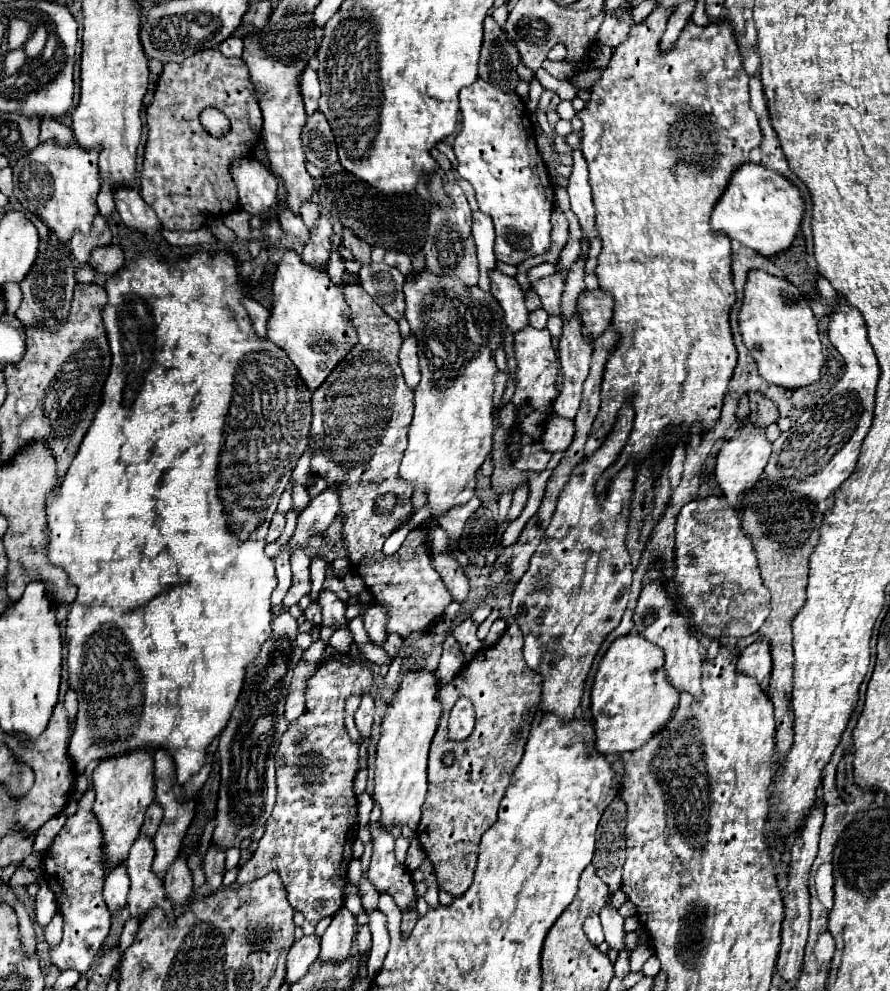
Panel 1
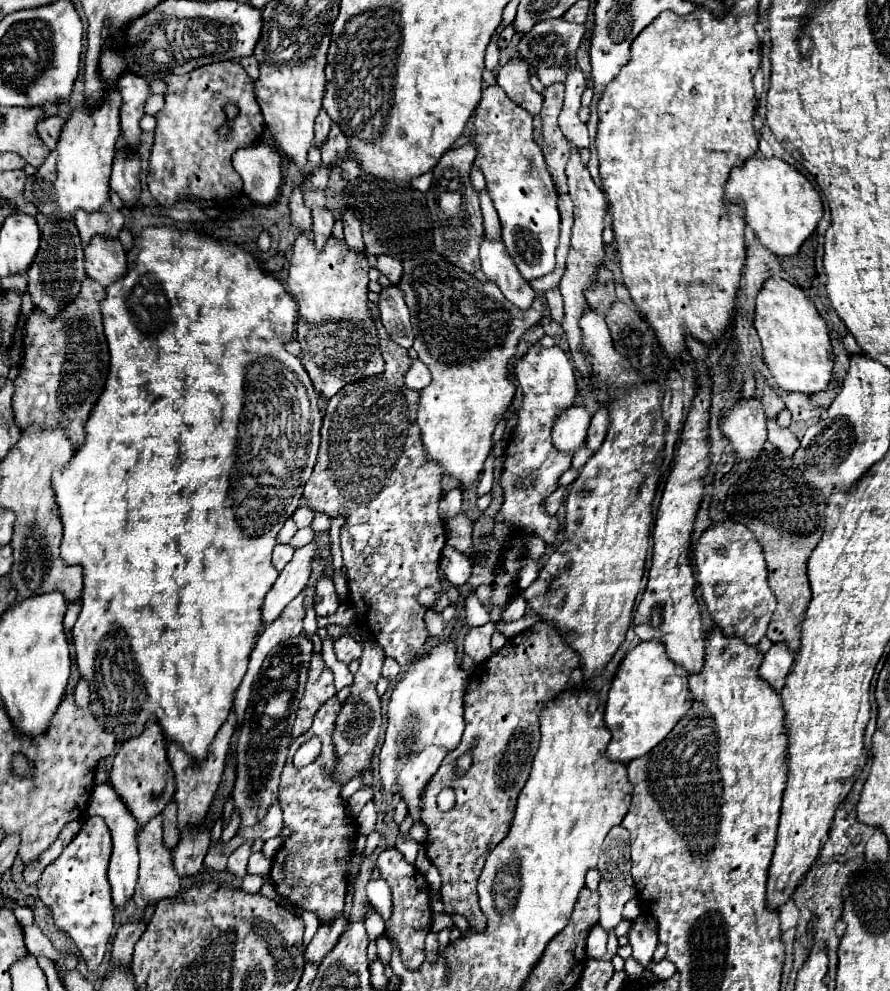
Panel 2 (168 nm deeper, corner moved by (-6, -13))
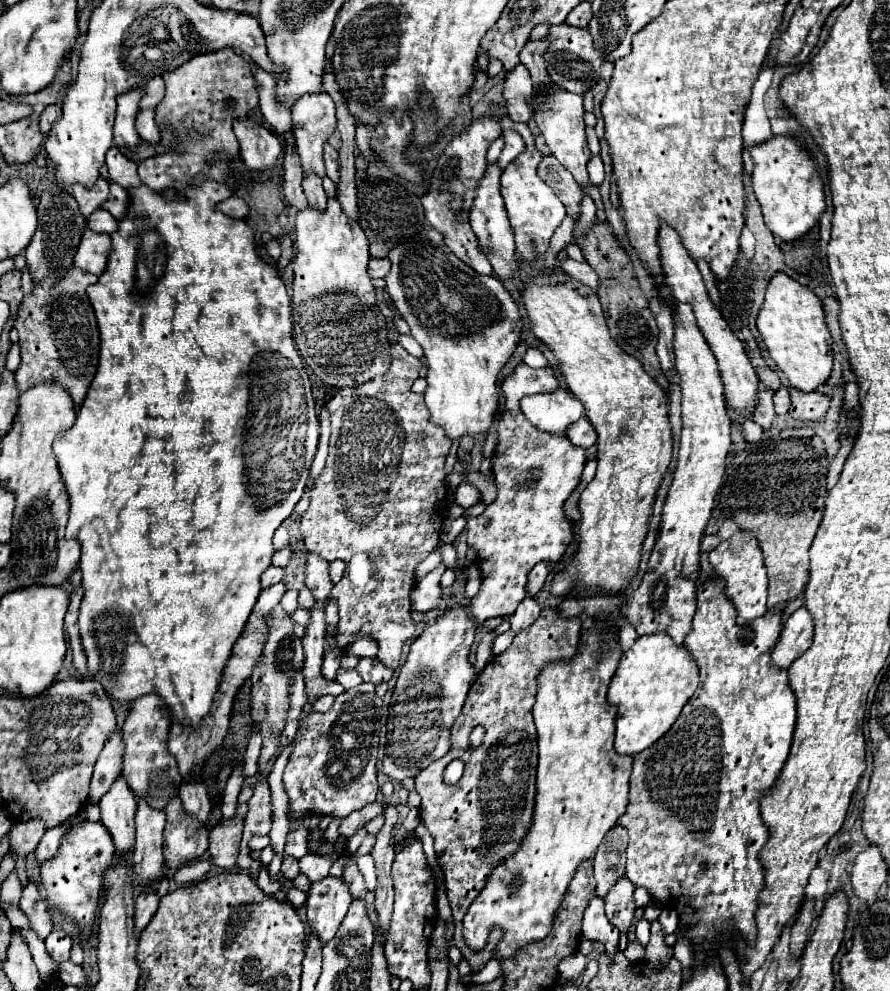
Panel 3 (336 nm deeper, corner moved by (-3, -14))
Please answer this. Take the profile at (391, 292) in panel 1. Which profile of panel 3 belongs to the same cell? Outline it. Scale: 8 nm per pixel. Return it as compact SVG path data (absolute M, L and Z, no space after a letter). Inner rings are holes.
M401 335L399 337L399 345L403 345L411 355L415 355L415 357L423 357L423 347L413 339L413 337L407 337L407 335Z

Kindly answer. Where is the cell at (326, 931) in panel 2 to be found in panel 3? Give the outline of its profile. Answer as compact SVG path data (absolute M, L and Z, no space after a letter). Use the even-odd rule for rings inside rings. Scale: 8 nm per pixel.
M325 877L323 881L313 883L307 897L307 921L317 931L323 945L337 933L351 901L353 897L343 879Z

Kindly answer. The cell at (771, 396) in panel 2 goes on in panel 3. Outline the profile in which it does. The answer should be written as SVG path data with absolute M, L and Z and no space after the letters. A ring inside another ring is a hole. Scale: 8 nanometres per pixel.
M739 251L737 261L733 263L733 267L731 267L731 271L729 271L729 275L727 275L727 279L717 281L717 289L719 289L719 297L721 297L721 313L723 313L725 321L731 325L731 329L735 331L735 335L745 343L745 351L747 351L747 355L751 357L751 363L755 365L757 377L759 377L767 387L777 389L777 387L781 385L781 381L779 381L777 373L765 363L765 359L763 359L763 355L761 355L761 347L757 345L755 337L749 333L749 323L743 321L743 317L749 317L749 309L751 309L751 303L747 303L747 301L753 299L753 291L751 291L751 289L753 289L753 269L751 269L751 261L745 259L743 251Z

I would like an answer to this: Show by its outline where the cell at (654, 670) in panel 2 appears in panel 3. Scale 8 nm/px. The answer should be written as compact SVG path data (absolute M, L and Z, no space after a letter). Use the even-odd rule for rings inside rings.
M643 635L623 653L619 667L611 679L607 699L619 707L615 751L619 755L637 755L653 745L677 721L683 705L693 697L699 685L699 669L695 657L673 643L669 635Z

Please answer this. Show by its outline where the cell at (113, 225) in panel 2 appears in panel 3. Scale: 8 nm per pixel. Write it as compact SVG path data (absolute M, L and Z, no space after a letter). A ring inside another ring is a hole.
M99 177L97 183L93 187L81 187L79 183L75 183L71 187L71 193L75 195L75 199L79 201L79 207L81 207L81 213L85 217L89 217L95 209L101 207L101 203L107 199L109 195L109 181Z

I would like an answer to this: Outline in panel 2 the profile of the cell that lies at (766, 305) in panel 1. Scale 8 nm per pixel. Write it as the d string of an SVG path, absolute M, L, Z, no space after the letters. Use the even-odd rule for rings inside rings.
M780 276L768 278L756 296L754 328L762 342L764 362L782 390L802 392L806 396L826 390L834 366L828 328L812 300L798 286Z

